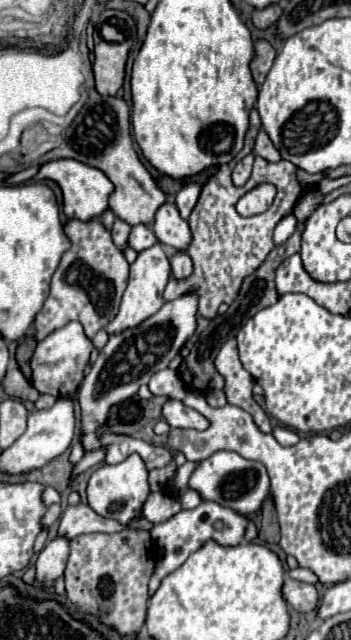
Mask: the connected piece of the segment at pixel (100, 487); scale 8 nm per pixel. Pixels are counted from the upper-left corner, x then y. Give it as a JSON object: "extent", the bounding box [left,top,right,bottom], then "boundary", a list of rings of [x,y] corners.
{"extent":[87,453,149,525],"boundary":[[[137,453],[129,455],[125,461],[121,461],[117,465],[99,467],[87,483],[89,507],[101,517],[109,517],[109,519],[115,519],[115,521],[127,525],[131,519],[137,517],[137,513],[141,511],[141,507],[149,495],[147,477],[149,477],[149,471],[145,467],[145,461]]]}

